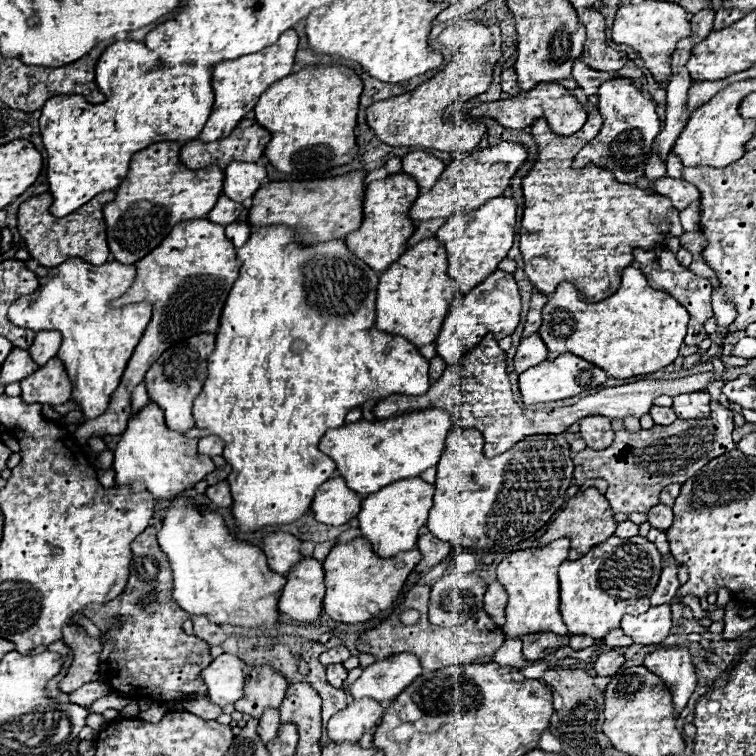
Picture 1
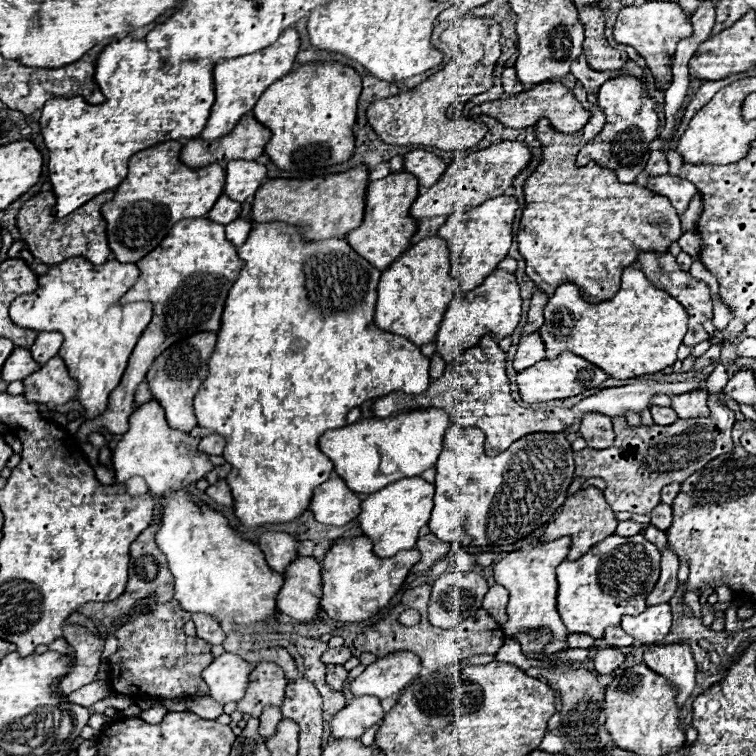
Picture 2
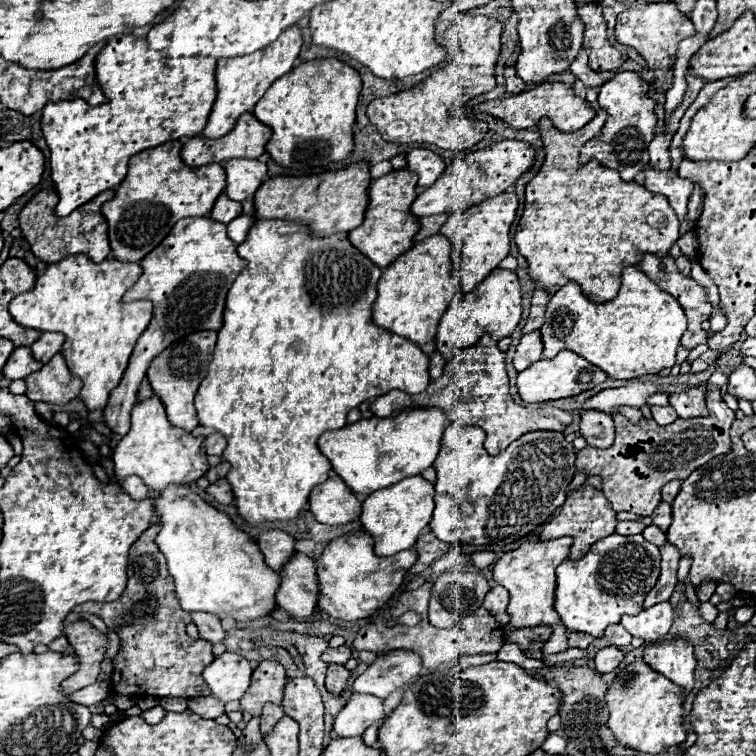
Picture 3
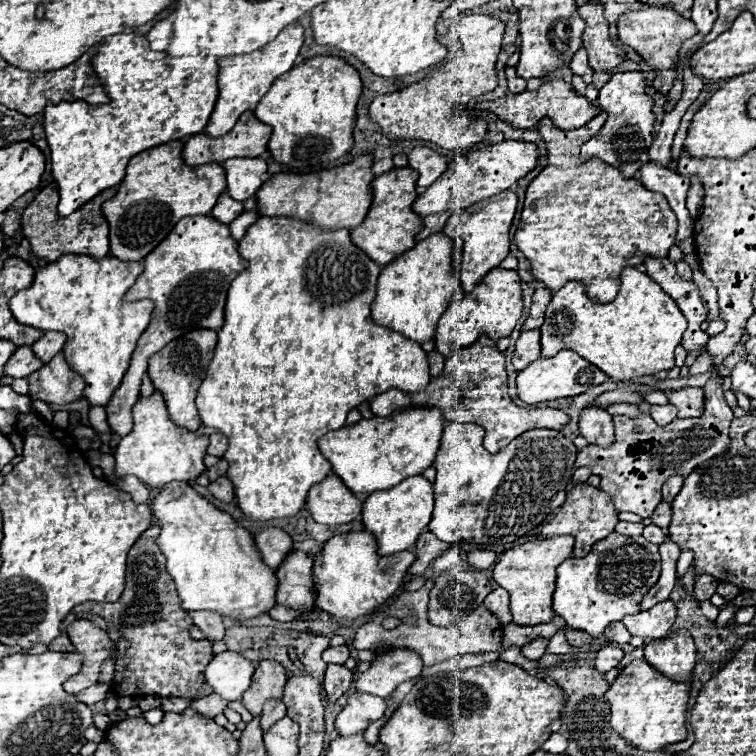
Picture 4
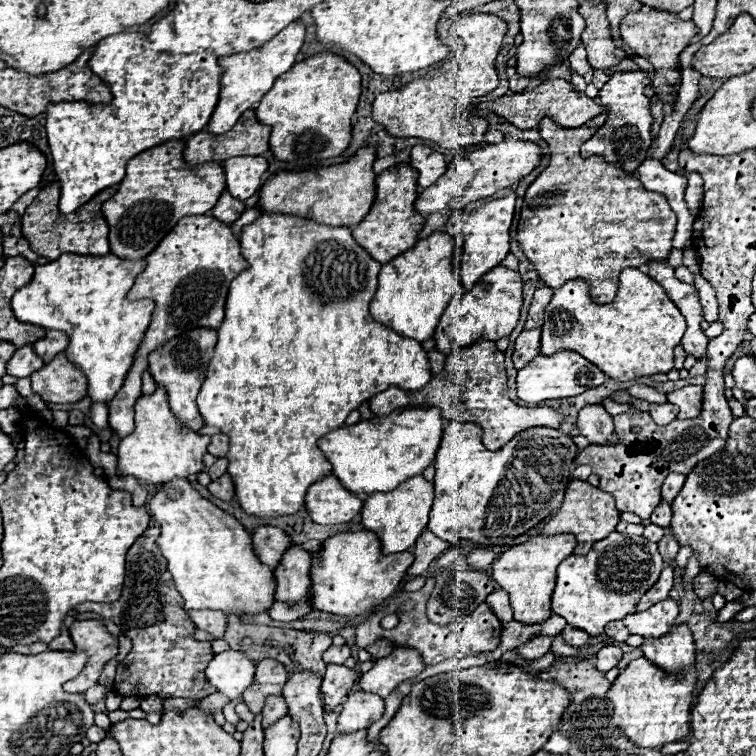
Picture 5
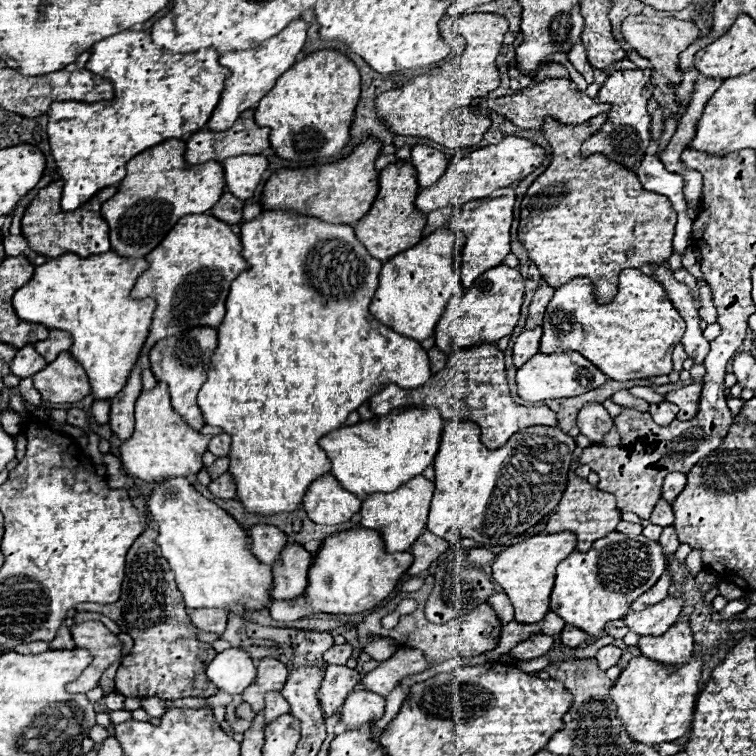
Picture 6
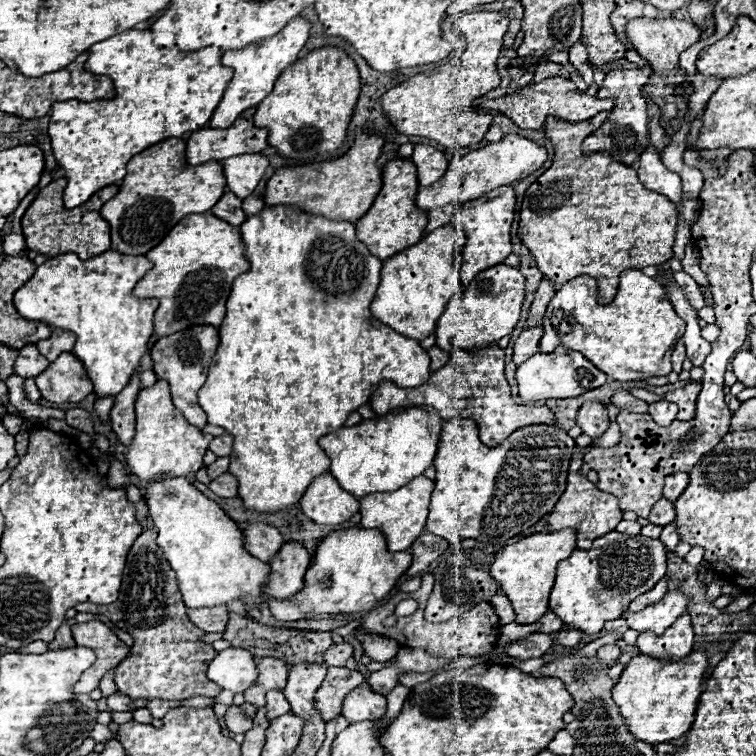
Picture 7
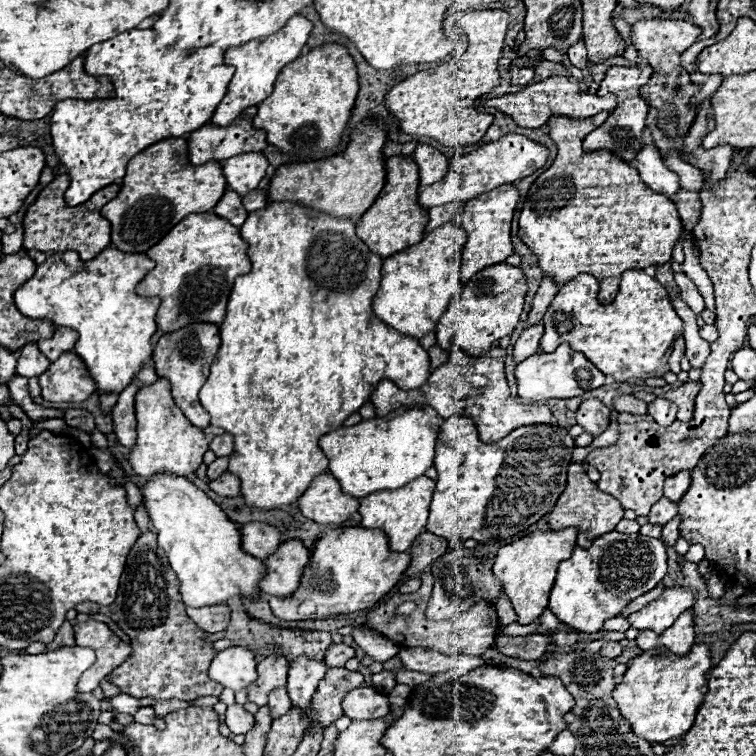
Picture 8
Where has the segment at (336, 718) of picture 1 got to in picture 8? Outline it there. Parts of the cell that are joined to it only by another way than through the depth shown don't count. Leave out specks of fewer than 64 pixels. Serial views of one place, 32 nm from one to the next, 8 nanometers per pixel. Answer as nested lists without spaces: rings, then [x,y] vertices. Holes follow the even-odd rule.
[[[360,686],[346,694],[342,708],[344,716],[350,720],[376,720],[390,712],[390,702],[388,698],[382,698],[382,694],[374,694],[374,690]]]

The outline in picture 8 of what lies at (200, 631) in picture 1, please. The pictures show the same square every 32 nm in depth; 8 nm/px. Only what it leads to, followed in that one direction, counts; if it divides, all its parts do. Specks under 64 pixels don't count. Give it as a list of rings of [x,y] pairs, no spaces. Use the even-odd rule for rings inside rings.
[[[218,604],[218,606],[206,606],[206,608],[188,608],[188,616],[206,632],[222,632],[230,624],[230,606]]]

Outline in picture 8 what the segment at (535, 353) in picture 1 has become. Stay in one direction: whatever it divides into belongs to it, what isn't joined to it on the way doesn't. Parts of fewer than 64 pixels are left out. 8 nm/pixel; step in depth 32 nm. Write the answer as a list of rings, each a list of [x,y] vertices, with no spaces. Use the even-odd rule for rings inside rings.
[[[538,322],[538,324],[534,324],[534,326],[528,326],[528,328],[520,334],[518,342],[514,344],[514,362],[522,362],[522,360],[526,360],[528,356],[532,356],[532,354],[540,348],[538,342],[540,342],[542,334],[544,334],[544,322]]]

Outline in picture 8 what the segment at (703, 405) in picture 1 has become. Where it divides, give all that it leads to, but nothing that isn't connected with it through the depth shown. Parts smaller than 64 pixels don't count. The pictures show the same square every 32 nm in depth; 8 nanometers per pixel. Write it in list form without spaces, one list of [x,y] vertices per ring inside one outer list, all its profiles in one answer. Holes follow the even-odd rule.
[[[686,382],[680,388],[674,388],[664,394],[666,400],[670,400],[678,406],[678,420],[680,422],[688,422],[692,418],[694,400],[698,396],[698,390],[700,390],[700,382]]]

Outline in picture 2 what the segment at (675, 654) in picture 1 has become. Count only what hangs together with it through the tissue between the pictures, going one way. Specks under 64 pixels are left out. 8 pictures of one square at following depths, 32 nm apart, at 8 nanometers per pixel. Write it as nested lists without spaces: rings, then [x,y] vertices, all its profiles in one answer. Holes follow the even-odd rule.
[[[654,644],[644,652],[644,664],[678,686],[678,706],[682,706],[696,686],[696,662],[690,644]]]

